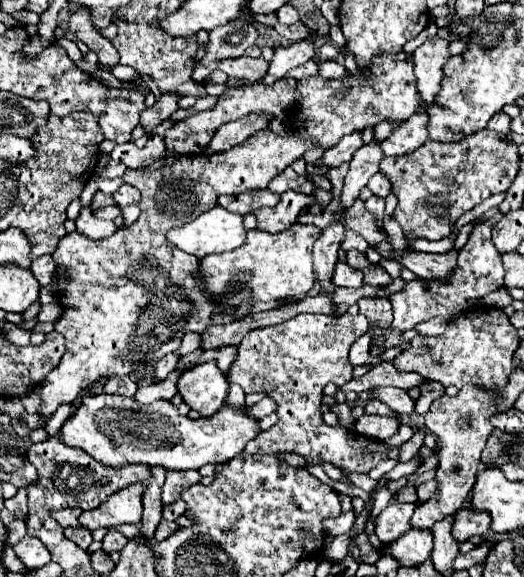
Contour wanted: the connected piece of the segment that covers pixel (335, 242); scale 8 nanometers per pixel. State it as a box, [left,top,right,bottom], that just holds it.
[314,222,344,296]

